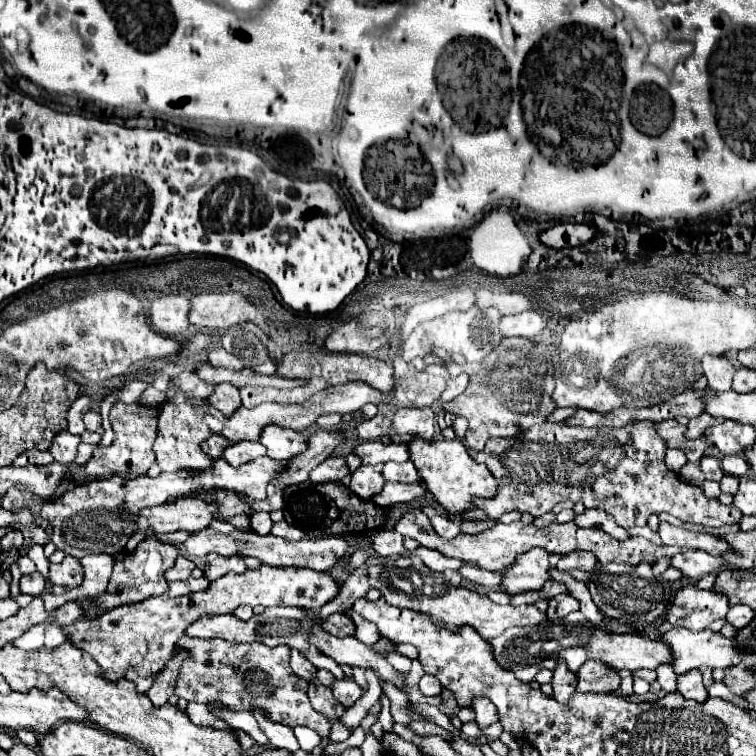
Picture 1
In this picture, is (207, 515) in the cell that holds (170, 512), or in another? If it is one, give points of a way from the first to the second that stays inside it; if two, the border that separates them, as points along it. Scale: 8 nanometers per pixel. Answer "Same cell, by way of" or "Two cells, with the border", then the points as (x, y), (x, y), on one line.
Same cell, by way of (196, 511)

